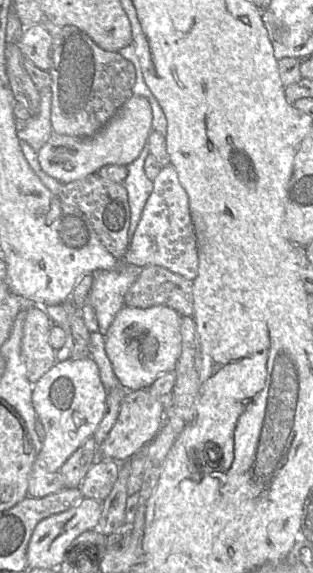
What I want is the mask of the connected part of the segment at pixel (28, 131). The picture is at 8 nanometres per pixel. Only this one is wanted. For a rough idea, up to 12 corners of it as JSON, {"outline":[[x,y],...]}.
{"outline":[[50,86],[37,115],[17,132],[36,152],[52,135]]}

